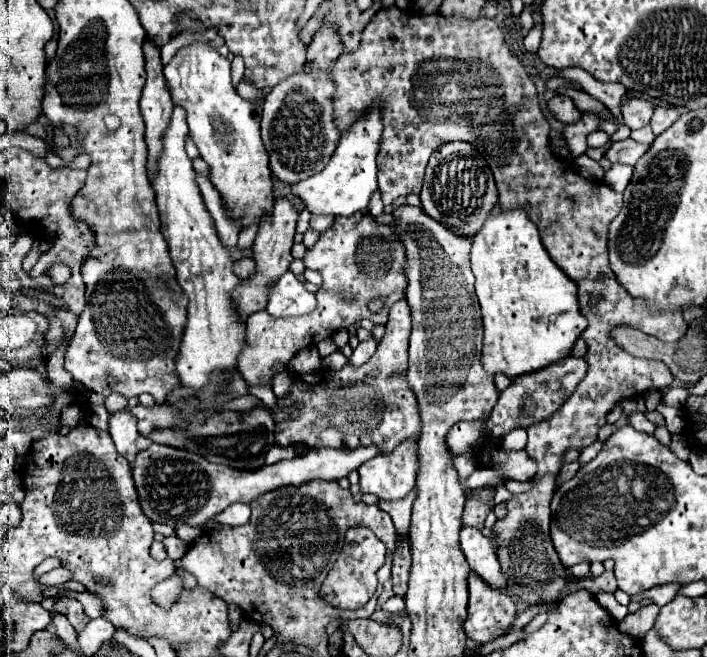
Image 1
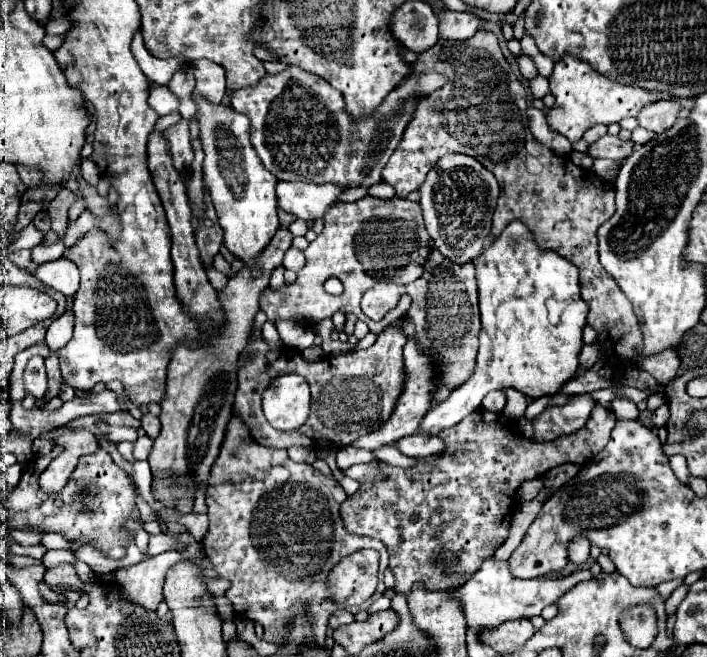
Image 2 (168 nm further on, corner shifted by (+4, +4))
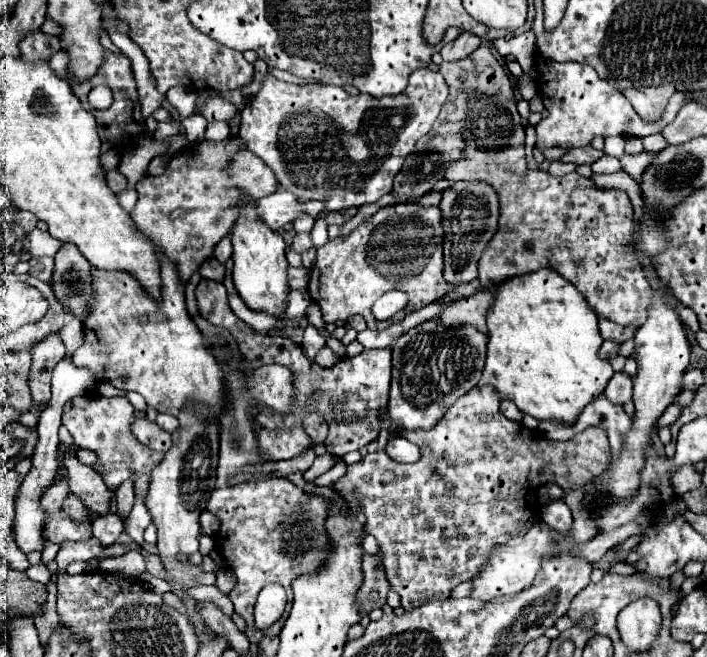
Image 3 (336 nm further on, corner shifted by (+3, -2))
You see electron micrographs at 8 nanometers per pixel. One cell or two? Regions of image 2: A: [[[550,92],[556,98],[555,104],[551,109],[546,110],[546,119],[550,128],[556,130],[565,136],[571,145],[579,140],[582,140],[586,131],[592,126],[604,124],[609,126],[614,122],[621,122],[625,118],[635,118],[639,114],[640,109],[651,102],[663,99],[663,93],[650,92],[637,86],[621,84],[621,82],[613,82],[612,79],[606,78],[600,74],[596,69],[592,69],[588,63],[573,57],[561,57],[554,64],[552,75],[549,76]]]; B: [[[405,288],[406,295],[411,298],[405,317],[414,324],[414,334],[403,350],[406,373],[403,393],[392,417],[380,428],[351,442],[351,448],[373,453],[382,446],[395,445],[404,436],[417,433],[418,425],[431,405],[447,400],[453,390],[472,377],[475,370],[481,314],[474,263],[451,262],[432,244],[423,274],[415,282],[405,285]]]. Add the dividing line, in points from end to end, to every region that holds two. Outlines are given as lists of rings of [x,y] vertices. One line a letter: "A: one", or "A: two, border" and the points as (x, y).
A: one
B: two, border (411, 337), (432, 363), (433, 379), (436, 386), (430, 393), (431, 404)

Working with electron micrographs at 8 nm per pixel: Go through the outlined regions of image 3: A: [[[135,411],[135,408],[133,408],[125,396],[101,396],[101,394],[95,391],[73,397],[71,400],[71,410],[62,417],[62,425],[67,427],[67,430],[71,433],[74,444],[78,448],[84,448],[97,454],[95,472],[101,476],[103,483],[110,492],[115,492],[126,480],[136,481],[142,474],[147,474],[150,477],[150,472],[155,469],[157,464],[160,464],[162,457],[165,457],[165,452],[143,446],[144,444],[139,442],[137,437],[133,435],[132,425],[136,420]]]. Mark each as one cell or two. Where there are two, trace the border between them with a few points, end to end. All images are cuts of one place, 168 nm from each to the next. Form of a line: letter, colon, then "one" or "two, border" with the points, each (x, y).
A: one

